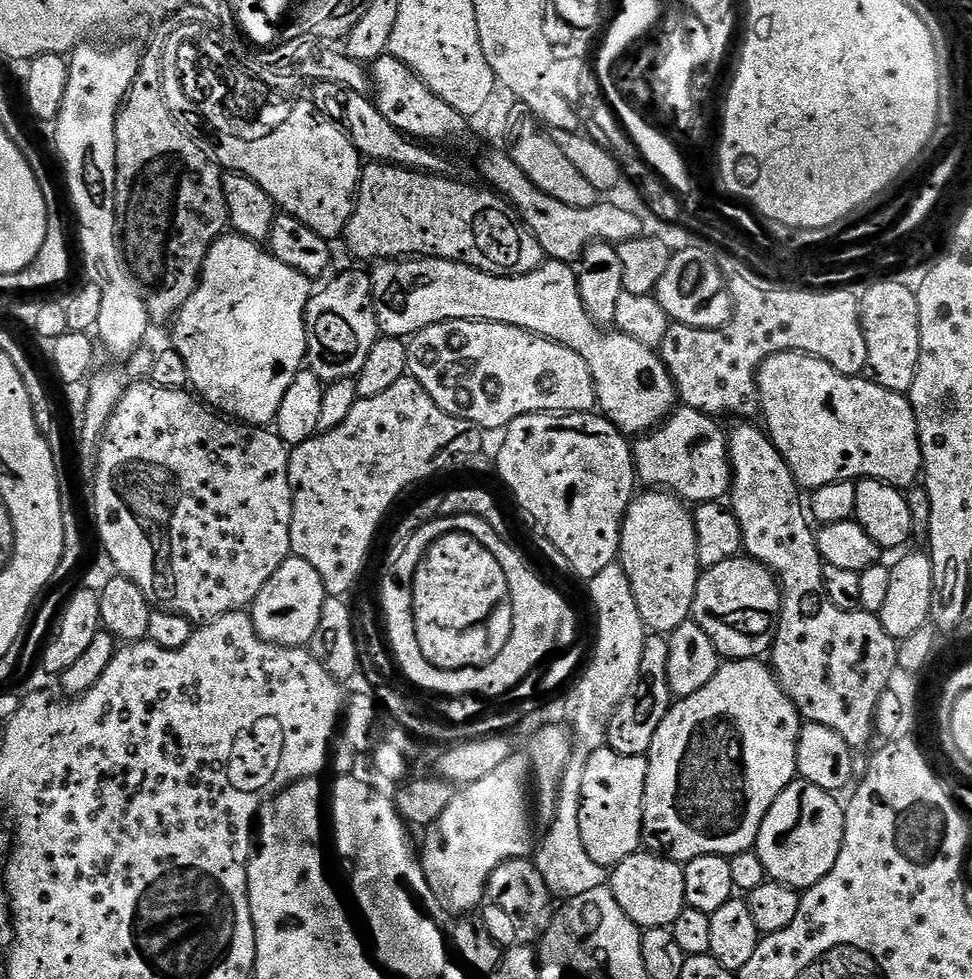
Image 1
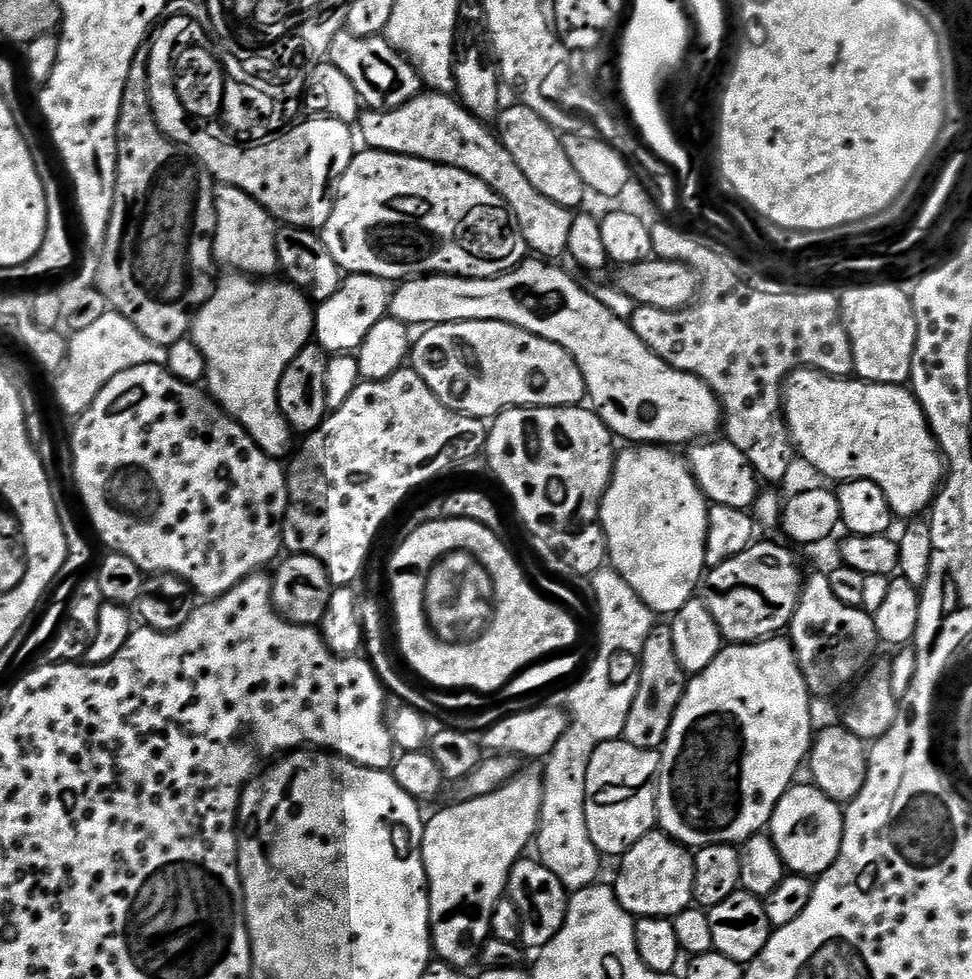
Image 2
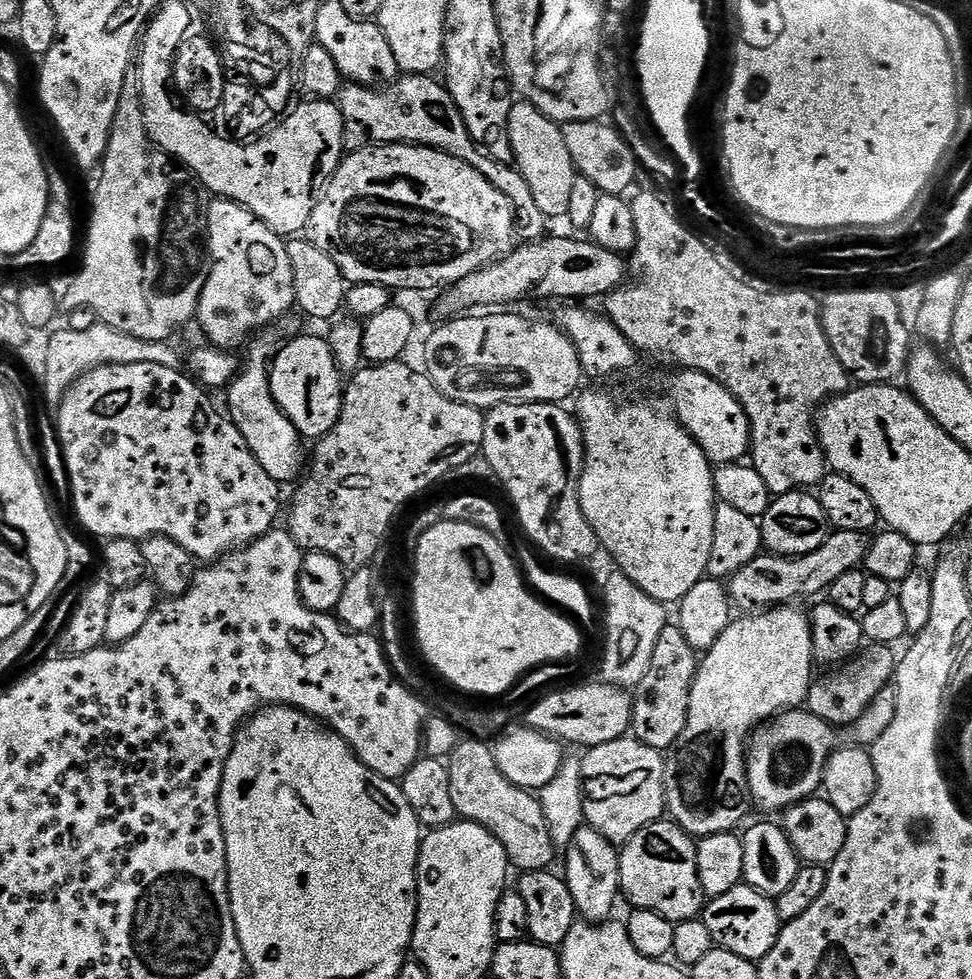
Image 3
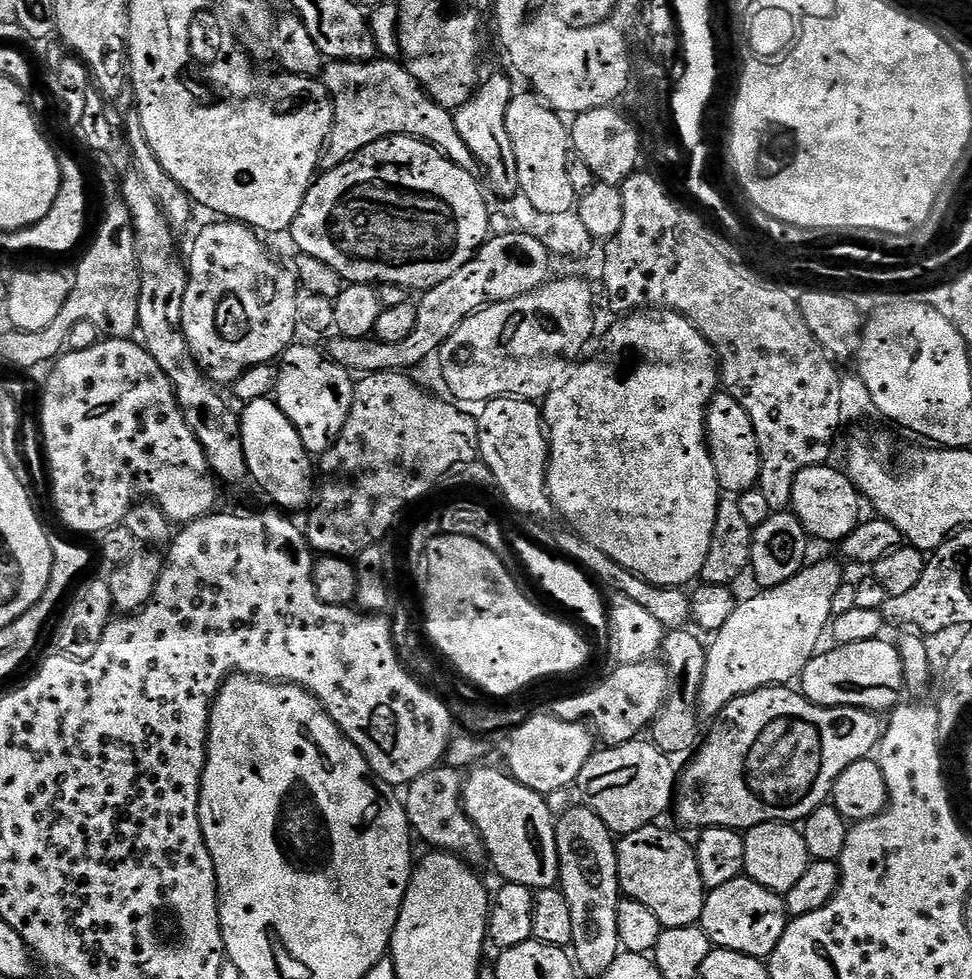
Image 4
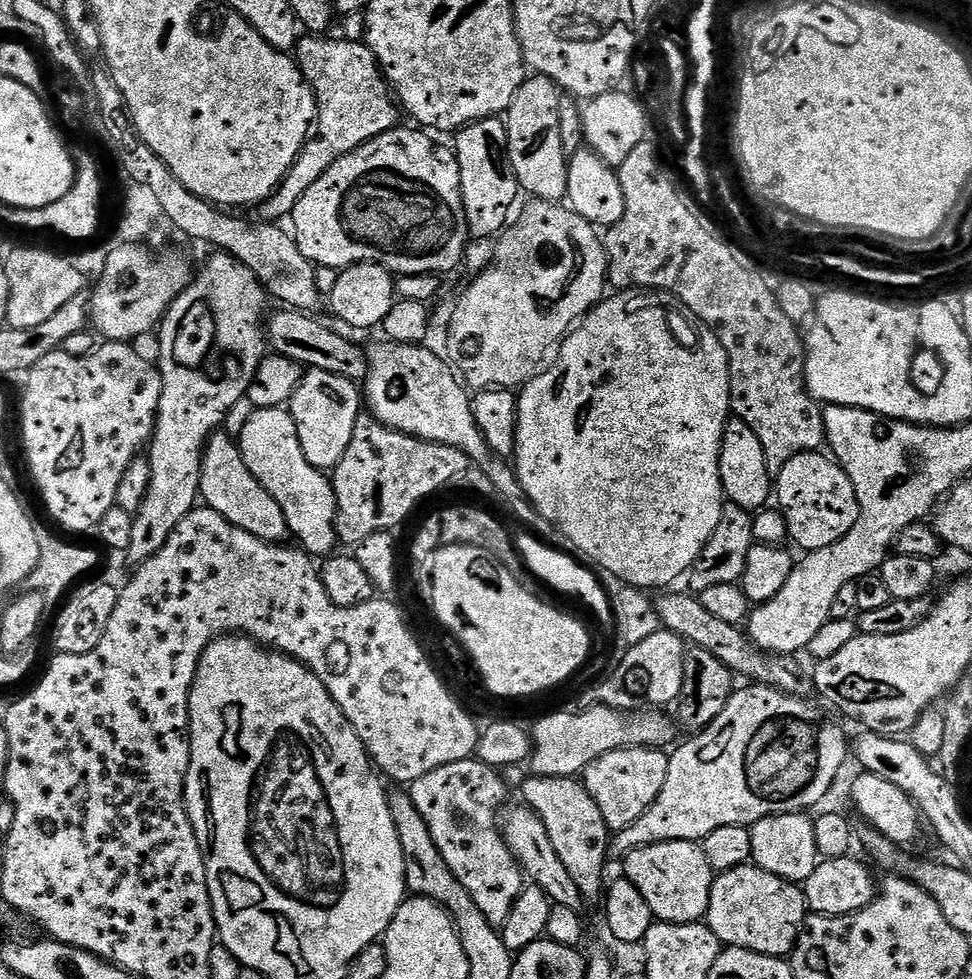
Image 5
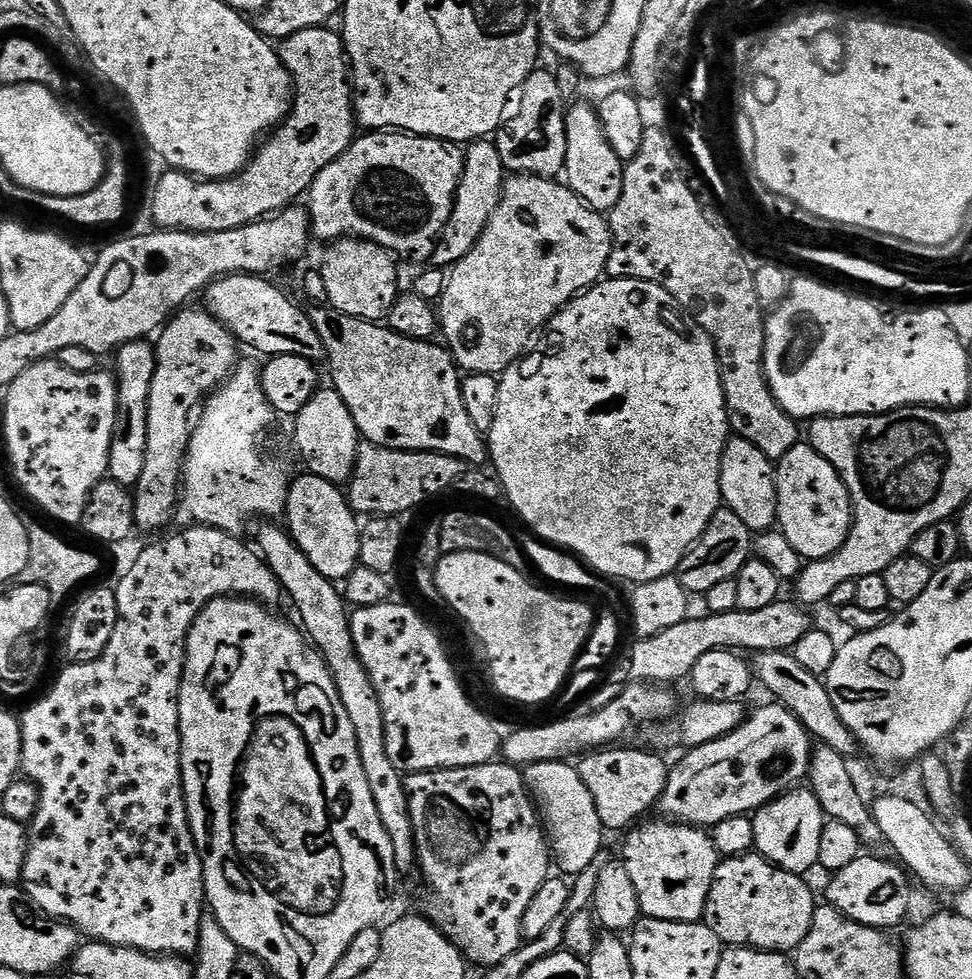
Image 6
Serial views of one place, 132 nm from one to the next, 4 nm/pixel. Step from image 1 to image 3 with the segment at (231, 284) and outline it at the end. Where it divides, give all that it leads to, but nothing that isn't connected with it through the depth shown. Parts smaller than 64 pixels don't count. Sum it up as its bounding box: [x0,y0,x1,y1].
[226,344,306,486]

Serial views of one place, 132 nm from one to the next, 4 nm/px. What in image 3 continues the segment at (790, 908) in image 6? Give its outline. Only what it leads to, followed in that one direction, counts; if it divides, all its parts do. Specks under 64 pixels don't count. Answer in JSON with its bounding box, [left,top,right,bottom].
[702,886,782,962]

